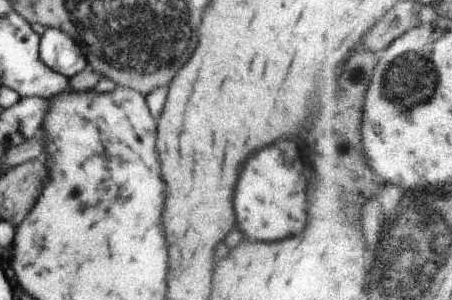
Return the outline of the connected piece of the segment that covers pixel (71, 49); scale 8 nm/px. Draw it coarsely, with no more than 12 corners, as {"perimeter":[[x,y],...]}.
{"perimeter":[[50,27],[40,38],[40,58],[70,79],[88,66],[67,32]]}

